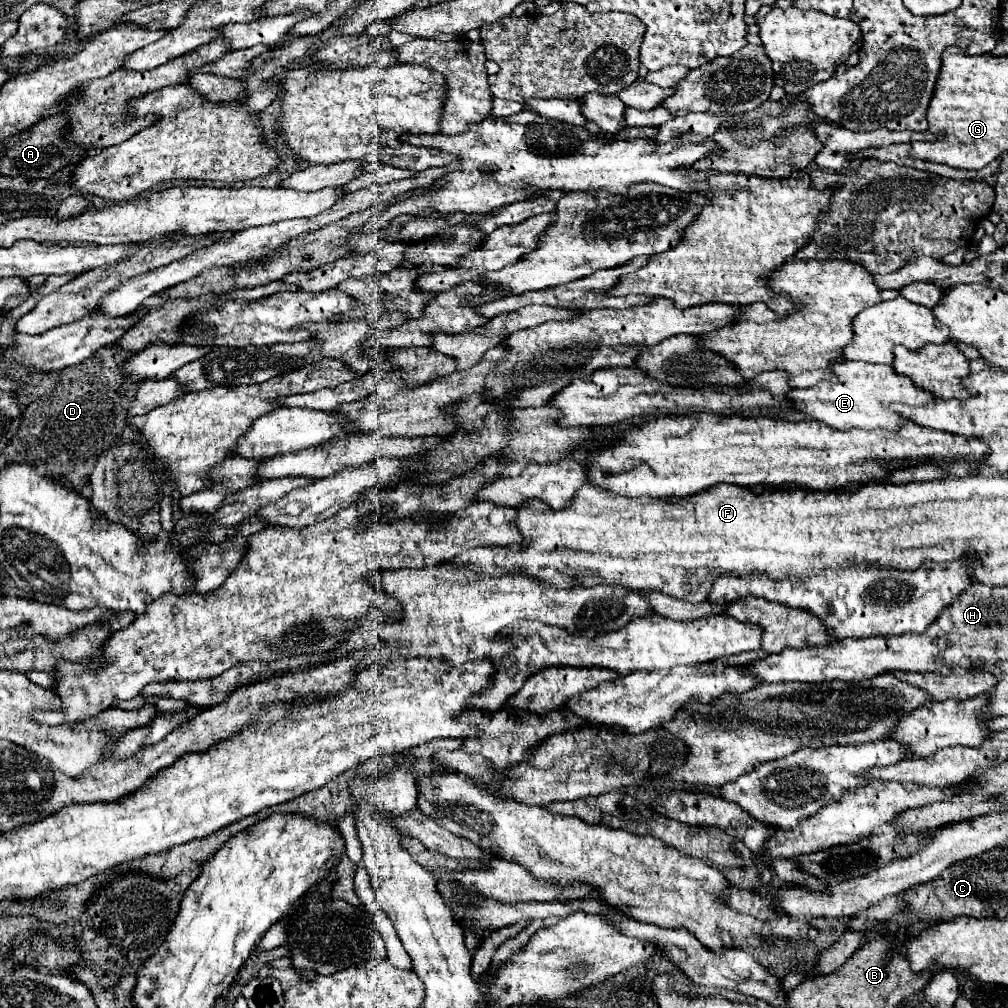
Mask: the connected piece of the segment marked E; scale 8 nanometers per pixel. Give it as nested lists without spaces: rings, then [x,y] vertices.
[[[846,360],[846,362],[834,364],[832,370],[838,374],[838,382],[820,382],[810,388],[796,388],[788,392],[788,398],[794,402],[796,410],[832,428],[886,430],[896,434],[910,420],[904,420],[904,416],[896,416],[884,404],[900,402],[900,404],[916,406],[916,404],[934,404],[936,400],[940,400],[938,396],[932,396],[932,392],[924,392],[924,388],[916,388],[916,384],[908,380],[908,376],[896,374],[892,366]]]

